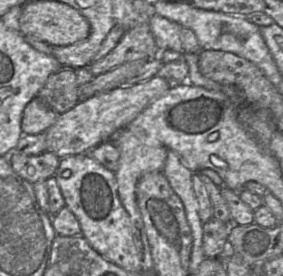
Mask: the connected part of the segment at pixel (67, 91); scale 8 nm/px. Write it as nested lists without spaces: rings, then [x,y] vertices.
[[[64,68],[51,74],[36,97],[58,114],[73,108],[79,102],[75,69]]]

